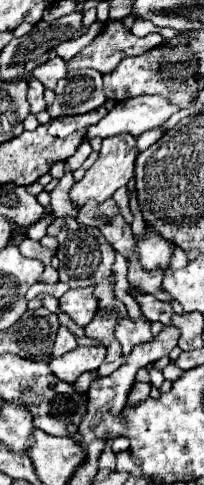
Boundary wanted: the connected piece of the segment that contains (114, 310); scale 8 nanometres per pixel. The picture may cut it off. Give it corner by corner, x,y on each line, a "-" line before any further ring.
110,278
106,282
100,282
96,286
96,296
100,298
100,308
98,308
96,318
84,328
84,334
88,338
94,338
102,346
106,346
106,350
108,350
106,362
114,362
122,354
120,342
114,338
114,326
116,326
118,318
126,318
128,316
124,304
114,298
114,284
112,284
112,280
114,278

